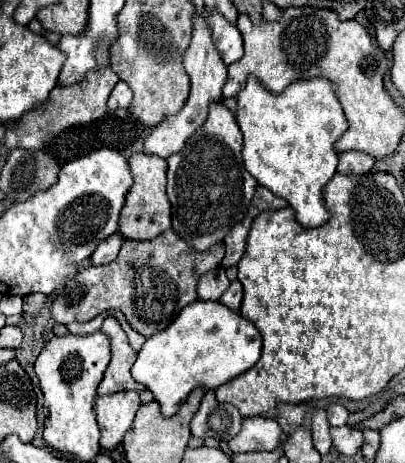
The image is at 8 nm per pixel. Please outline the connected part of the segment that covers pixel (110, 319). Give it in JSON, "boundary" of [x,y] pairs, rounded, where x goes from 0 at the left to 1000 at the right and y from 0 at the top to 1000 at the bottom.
{"boundary":[[[264,683],[249,708],[249,717],[274,726],[274,782],[259,799],[254,825],[244,829],[244,842],[240,842],[244,855],[299,847],[299,842],[338,842],[338,847],[358,842],[358,834],[333,825],[333,816],[323,812],[323,790],[338,765],[319,747],[314,721],[304,717],[299,700],[294,704],[289,700],[294,691],[284,683]]]}

